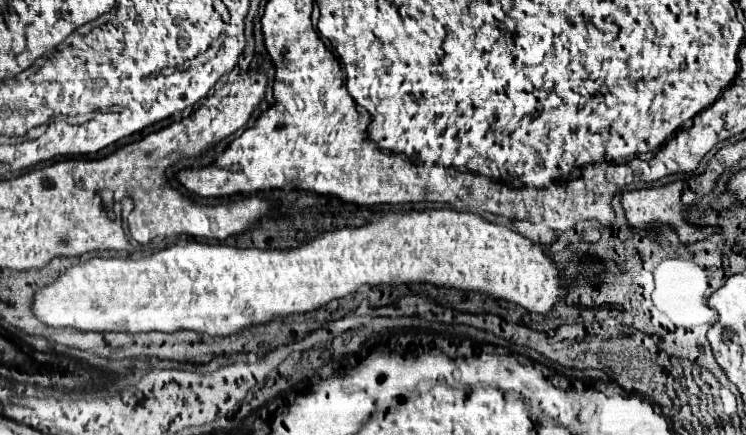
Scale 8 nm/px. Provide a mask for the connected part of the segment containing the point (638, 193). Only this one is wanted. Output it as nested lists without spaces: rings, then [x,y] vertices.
[[[677,180],[677,182],[671,182],[671,184],[665,184],[665,186],[659,186],[659,188],[645,188],[645,190],[633,190],[633,192],[625,192],[621,202],[623,202],[623,208],[627,212],[627,220],[631,226],[635,228],[643,228],[643,230],[653,230],[657,232],[657,228],[651,228],[653,224],[651,222],[661,222],[663,226],[667,226],[669,230],[677,232],[679,236],[679,242],[681,244],[693,244],[697,240],[705,240],[705,238],[711,238],[713,234],[721,234],[721,226],[713,228],[713,226],[705,226],[705,228],[699,228],[695,224],[689,224],[683,216],[685,212],[685,206],[681,202],[681,194],[683,194],[683,182]]]

